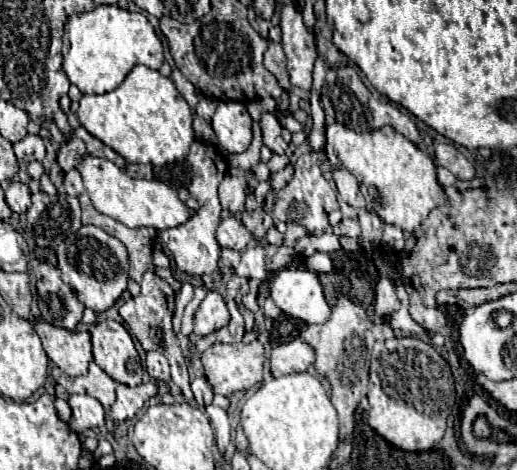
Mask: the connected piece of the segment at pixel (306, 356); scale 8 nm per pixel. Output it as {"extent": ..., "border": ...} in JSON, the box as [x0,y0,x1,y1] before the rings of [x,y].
{"extent":[271,338,316,378],"border":[[[295,338],[287,344],[279,344],[271,352],[273,378],[281,378],[281,376],[293,374],[293,372],[309,372],[316,376],[313,370],[314,362],[315,350],[303,338]]]}

